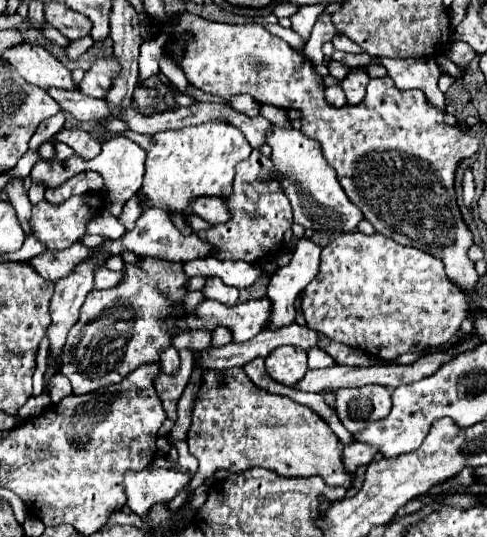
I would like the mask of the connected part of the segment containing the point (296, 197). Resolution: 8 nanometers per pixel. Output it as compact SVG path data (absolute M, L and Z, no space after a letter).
M273 125L267 143L273 149L271 161L275 165L275 173L283 175L281 185L285 189L285 195L291 201L295 223L303 225L305 229L313 229L317 233L325 233L331 237L357 229L361 221L361 211L359 207L355 207L355 203L351 203L351 199L339 185L335 171L323 159L321 147L315 139L305 137L299 129L293 127L281 129Z

